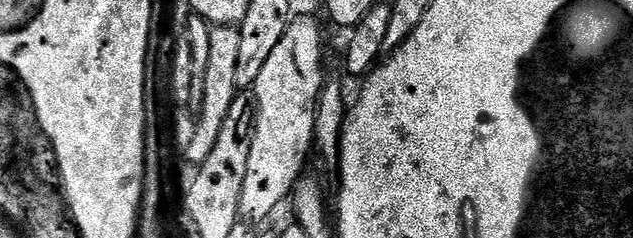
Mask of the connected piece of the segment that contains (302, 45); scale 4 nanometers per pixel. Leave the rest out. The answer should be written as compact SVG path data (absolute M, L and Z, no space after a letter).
M294 16L290 20L287 31L283 31L283 39L271 51L263 71L259 71L259 79L251 90L257 98L257 123L253 127L251 139L251 156L247 159L247 176L243 178L243 195L239 199L241 217L246 222L265 221L281 204L286 204L294 185L302 176L301 164L305 155L313 149L313 132L315 131L315 111L317 100L325 86L325 37L321 34L321 25L313 17Z

